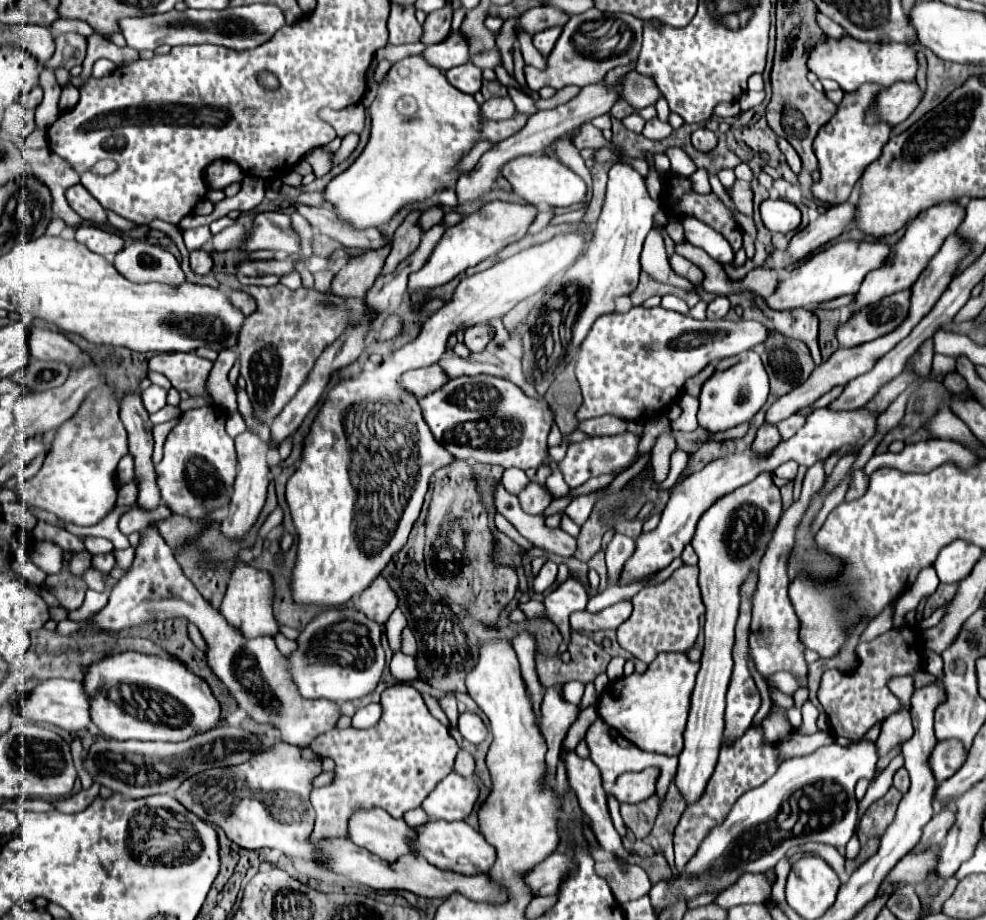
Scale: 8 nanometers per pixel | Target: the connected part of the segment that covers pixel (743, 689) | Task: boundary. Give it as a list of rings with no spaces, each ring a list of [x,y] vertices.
[[[750,574],[748,580],[742,586],[742,606],[740,606],[740,618],[736,624],[736,644],[734,644],[734,672],[732,672],[732,680],[728,686],[728,694],[726,694],[726,730],[724,730],[724,738],[726,740],[734,740],[738,736],[742,736],[748,726],[752,724],[752,718],[756,716],[756,712],[760,710],[762,698],[760,692],[750,676],[748,664],[746,664],[746,654],[748,654],[748,634],[750,634],[750,596],[756,590],[756,576]]]

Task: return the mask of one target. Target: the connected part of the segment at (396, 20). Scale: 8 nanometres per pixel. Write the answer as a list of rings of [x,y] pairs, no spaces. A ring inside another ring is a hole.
[[[392,4],[392,12],[388,18],[388,32],[390,32],[390,44],[406,44],[406,42],[418,42],[422,34],[422,26],[414,18],[414,6],[402,8]]]

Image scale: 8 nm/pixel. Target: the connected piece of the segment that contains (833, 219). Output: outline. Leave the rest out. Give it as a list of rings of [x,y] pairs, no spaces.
[[[836,204],[830,206],[824,214],[820,214],[814,222],[810,222],[804,230],[796,232],[788,242],[786,250],[774,250],[764,260],[762,268],[768,270],[784,270],[788,266],[796,266],[800,260],[810,256],[814,250],[824,246],[842,234],[846,226],[852,224],[856,216],[854,204]]]

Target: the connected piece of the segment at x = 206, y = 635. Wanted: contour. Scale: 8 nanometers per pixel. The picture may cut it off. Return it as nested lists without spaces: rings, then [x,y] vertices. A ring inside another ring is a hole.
[[[146,528],[142,532],[132,568],[114,586],[108,604],[100,612],[90,616],[88,618],[90,624],[78,630],[78,634],[82,634],[84,630],[120,632],[130,626],[146,624],[148,620],[166,620],[176,616],[184,616],[198,626],[208,648],[206,650],[208,666],[222,680],[222,684],[228,688],[238,706],[244,708],[254,722],[272,724],[274,728],[280,730],[284,742],[300,748],[306,748],[318,734],[336,728],[336,722],[340,718],[340,706],[324,698],[322,700],[300,698],[300,692],[292,682],[288,656],[284,656],[278,650],[274,638],[270,636],[244,638],[240,630],[230,626],[226,618],[220,614],[220,610],[216,610],[182,574],[182,568],[178,566],[170,546],[160,538],[160,534],[154,528]],[[256,676],[260,676],[266,690],[278,700],[276,706],[262,706],[262,702],[258,700]]]

